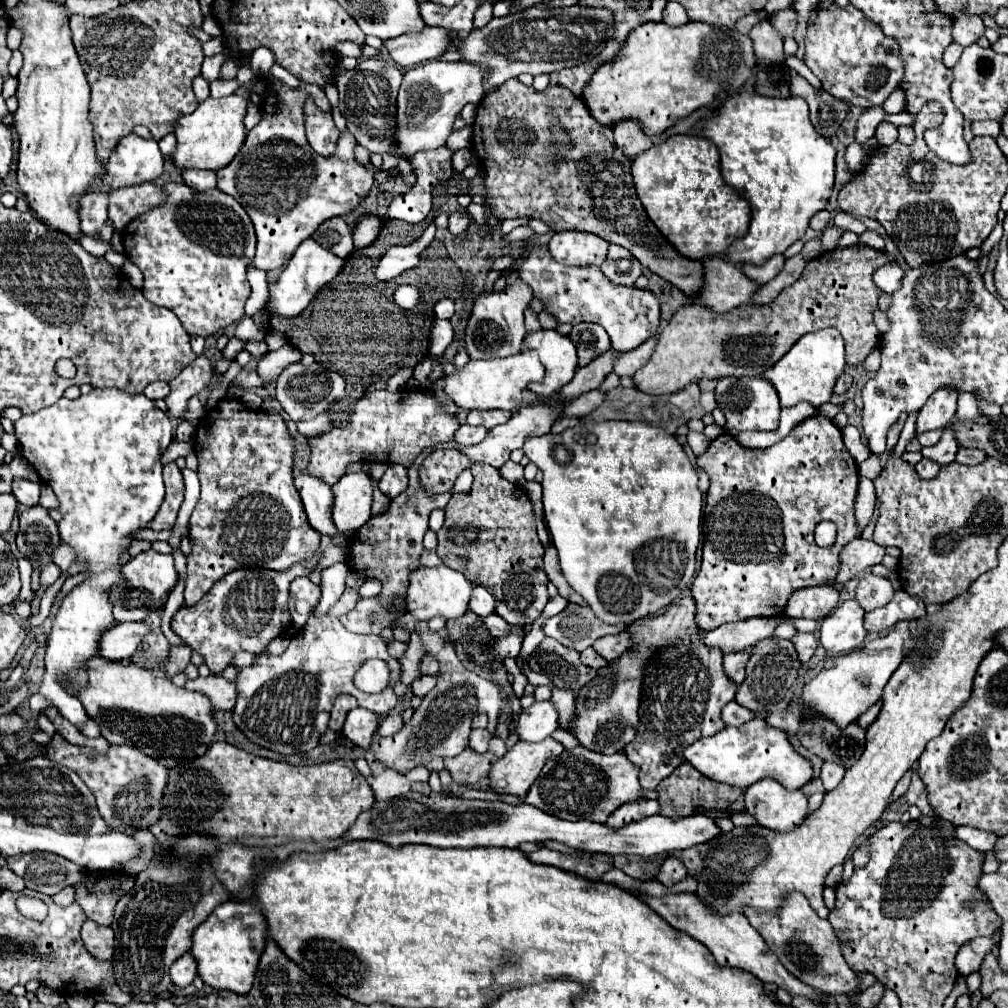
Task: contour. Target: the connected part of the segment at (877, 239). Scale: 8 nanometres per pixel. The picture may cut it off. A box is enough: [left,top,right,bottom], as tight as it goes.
[859,230,883,250]

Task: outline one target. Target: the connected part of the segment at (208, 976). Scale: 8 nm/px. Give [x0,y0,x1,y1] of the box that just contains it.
[191,902,267,994]

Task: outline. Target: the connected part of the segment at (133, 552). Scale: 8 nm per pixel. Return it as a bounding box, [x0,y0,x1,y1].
[121,540,152,564]

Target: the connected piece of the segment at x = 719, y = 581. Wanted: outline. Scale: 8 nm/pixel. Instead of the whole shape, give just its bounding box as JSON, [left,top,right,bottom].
[691,416,859,632]

